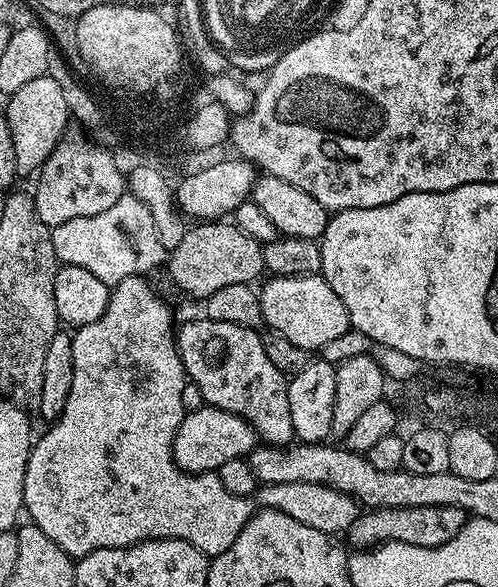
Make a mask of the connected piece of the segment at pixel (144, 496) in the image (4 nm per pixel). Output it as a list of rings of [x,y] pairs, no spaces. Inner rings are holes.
[[[143,276],[131,277],[121,280],[110,287],[111,295],[105,312],[101,312],[101,320],[93,320],[93,324],[85,324],[74,331],[71,343],[73,344],[73,388],[69,388],[69,400],[61,412],[61,416],[50,423],[43,435],[38,435],[37,441],[32,445],[31,455],[25,468],[23,507],[25,514],[31,518],[30,525],[41,528],[57,548],[61,548],[72,559],[78,560],[86,554],[97,552],[101,548],[121,548],[132,546],[145,540],[158,538],[172,538],[185,540],[193,544],[201,553],[213,560],[221,552],[225,552],[241,536],[241,528],[255,515],[257,506],[251,498],[233,496],[233,492],[225,489],[221,484],[218,473],[187,474],[173,460],[173,440],[177,436],[177,428],[181,424],[185,413],[183,406],[183,393],[189,390],[189,379],[185,368],[181,364],[179,348],[175,344],[177,321],[171,315],[167,302],[147,283]]]

